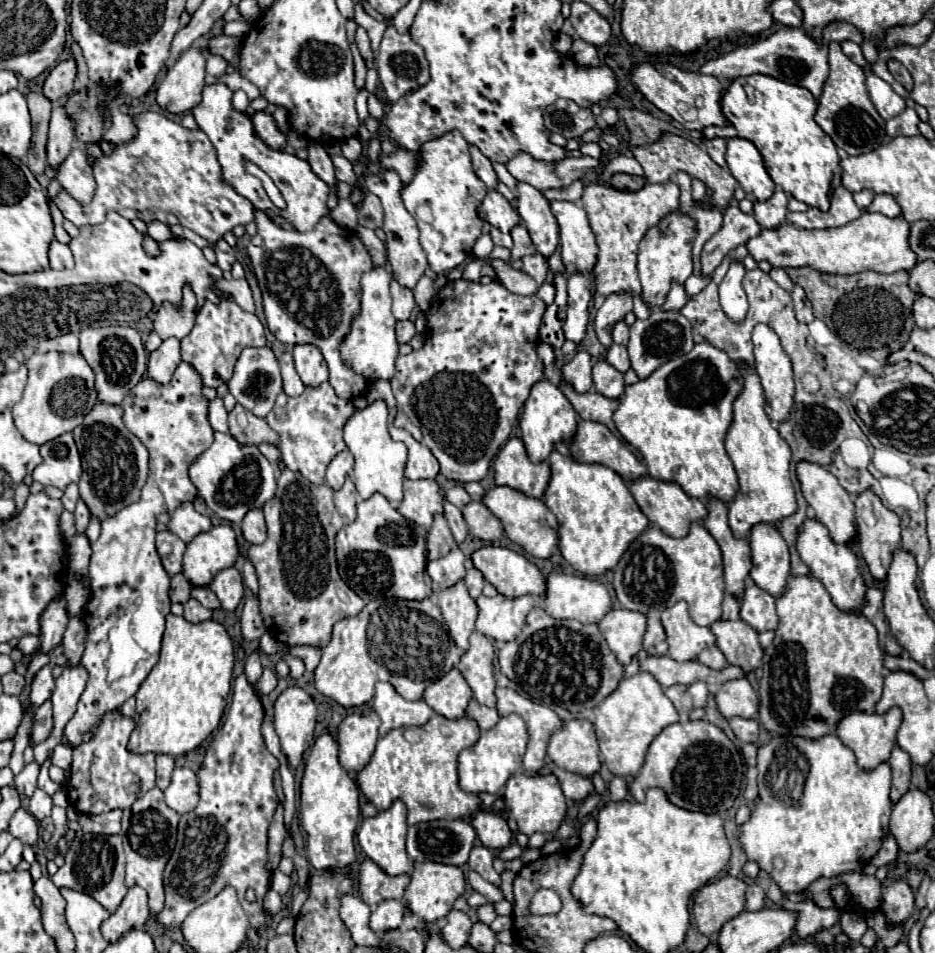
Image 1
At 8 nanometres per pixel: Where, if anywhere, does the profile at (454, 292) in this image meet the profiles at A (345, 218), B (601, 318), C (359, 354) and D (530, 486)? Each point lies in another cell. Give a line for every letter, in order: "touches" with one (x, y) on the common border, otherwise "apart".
A: apart
B: apart
C: touches (394, 369)
D: touches (498, 451)

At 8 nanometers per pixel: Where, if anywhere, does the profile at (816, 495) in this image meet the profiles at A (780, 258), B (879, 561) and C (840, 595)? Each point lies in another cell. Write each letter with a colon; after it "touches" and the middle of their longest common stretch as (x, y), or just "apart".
A: apart
B: touches (855, 518)
C: touches (829, 534)

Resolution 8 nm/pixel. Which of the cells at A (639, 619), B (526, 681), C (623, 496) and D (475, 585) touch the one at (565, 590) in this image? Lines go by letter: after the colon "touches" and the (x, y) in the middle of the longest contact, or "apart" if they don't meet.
A: touches (606, 613)
B: touches (565, 618)
C: touches (586, 575)
D: apart

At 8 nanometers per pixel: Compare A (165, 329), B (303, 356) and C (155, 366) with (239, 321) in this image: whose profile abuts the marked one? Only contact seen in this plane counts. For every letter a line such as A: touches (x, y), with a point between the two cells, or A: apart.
A: touches (191, 326)
B: apart
C: touches (180, 349)

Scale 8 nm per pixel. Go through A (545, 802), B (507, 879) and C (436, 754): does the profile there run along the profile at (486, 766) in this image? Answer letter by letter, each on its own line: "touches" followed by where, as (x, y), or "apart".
A: touches (508, 779)
B: apart
C: touches (457, 767)

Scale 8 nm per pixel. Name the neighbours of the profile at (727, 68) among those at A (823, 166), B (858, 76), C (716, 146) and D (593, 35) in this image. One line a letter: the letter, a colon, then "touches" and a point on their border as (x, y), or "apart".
A: touches (778, 80)
B: touches (828, 64)
C: apart
D: apart

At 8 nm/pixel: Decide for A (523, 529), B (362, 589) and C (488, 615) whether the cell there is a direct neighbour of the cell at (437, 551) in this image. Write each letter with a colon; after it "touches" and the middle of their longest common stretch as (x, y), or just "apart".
A: apart
B: touches (426, 544)
C: apart

